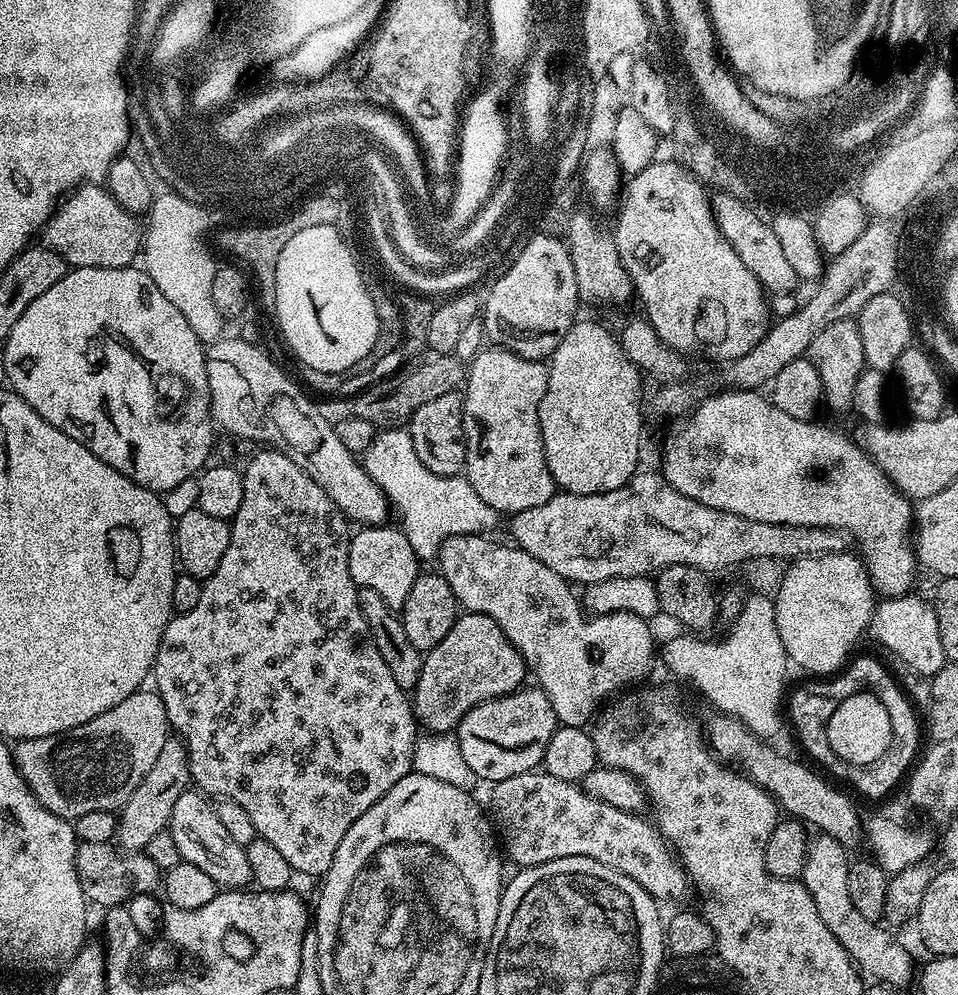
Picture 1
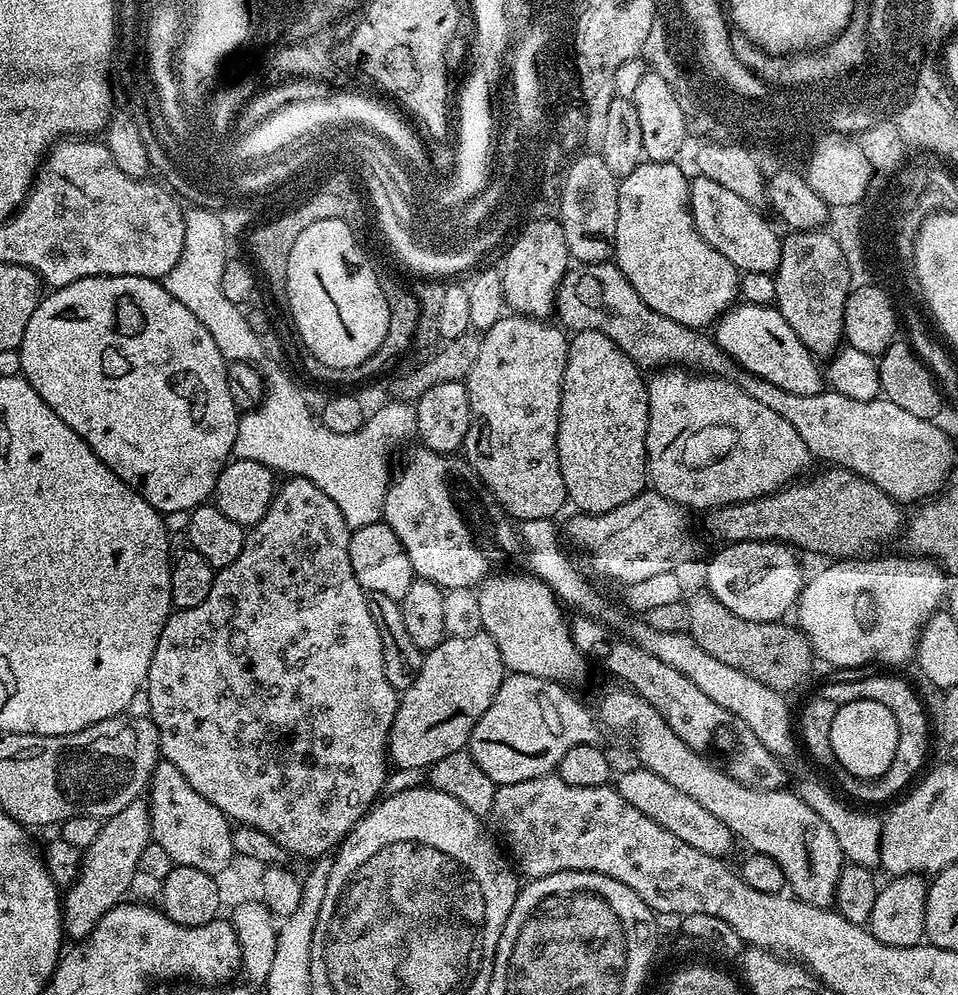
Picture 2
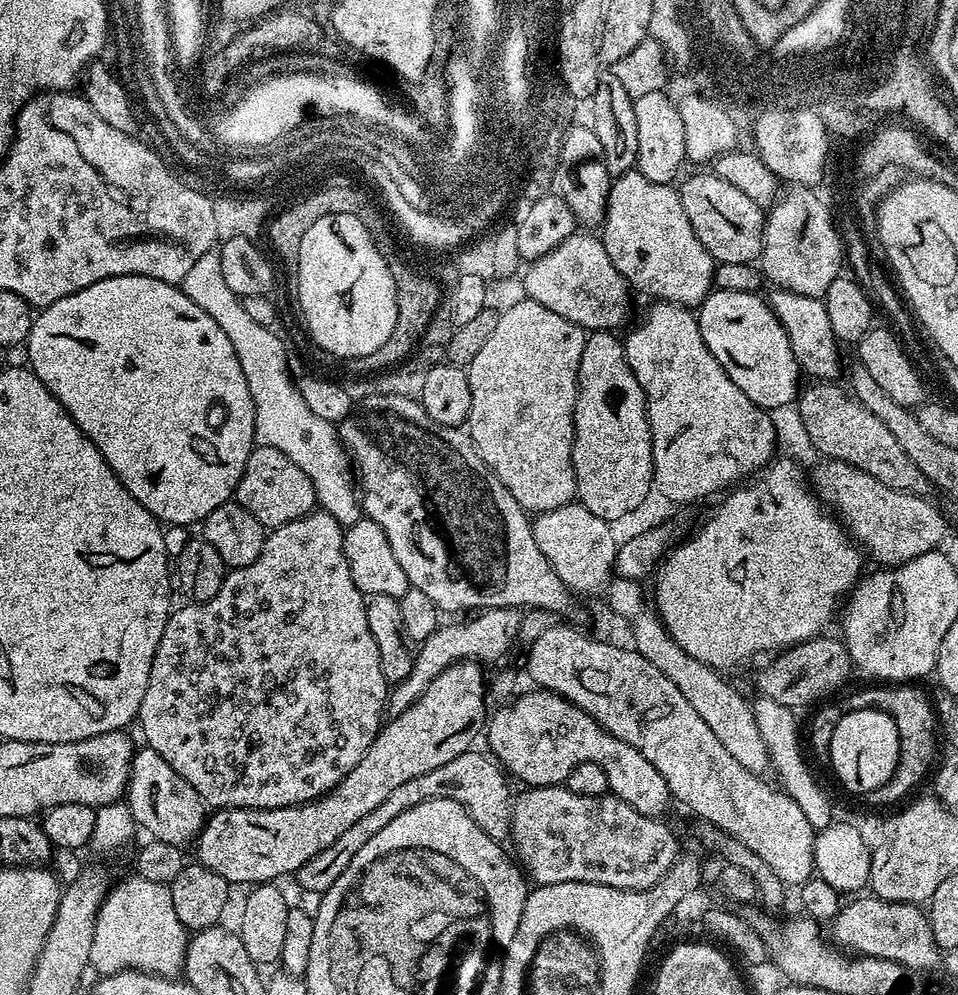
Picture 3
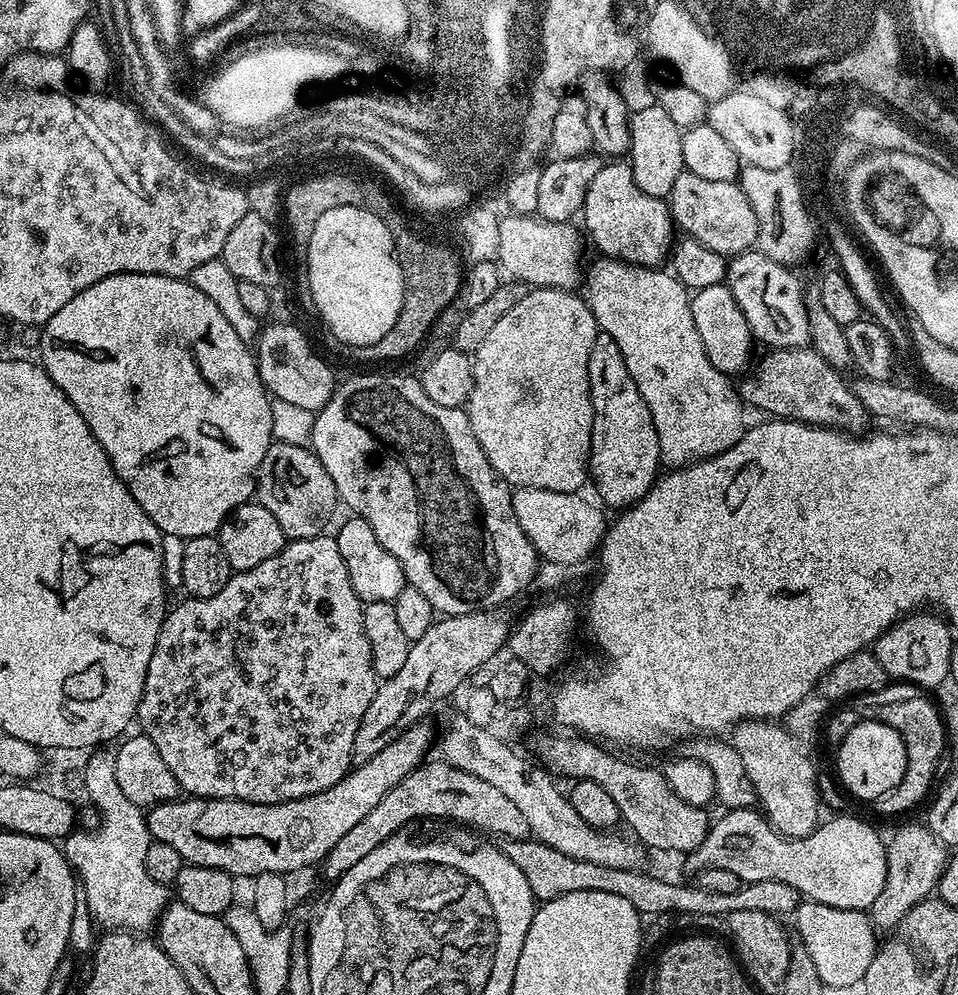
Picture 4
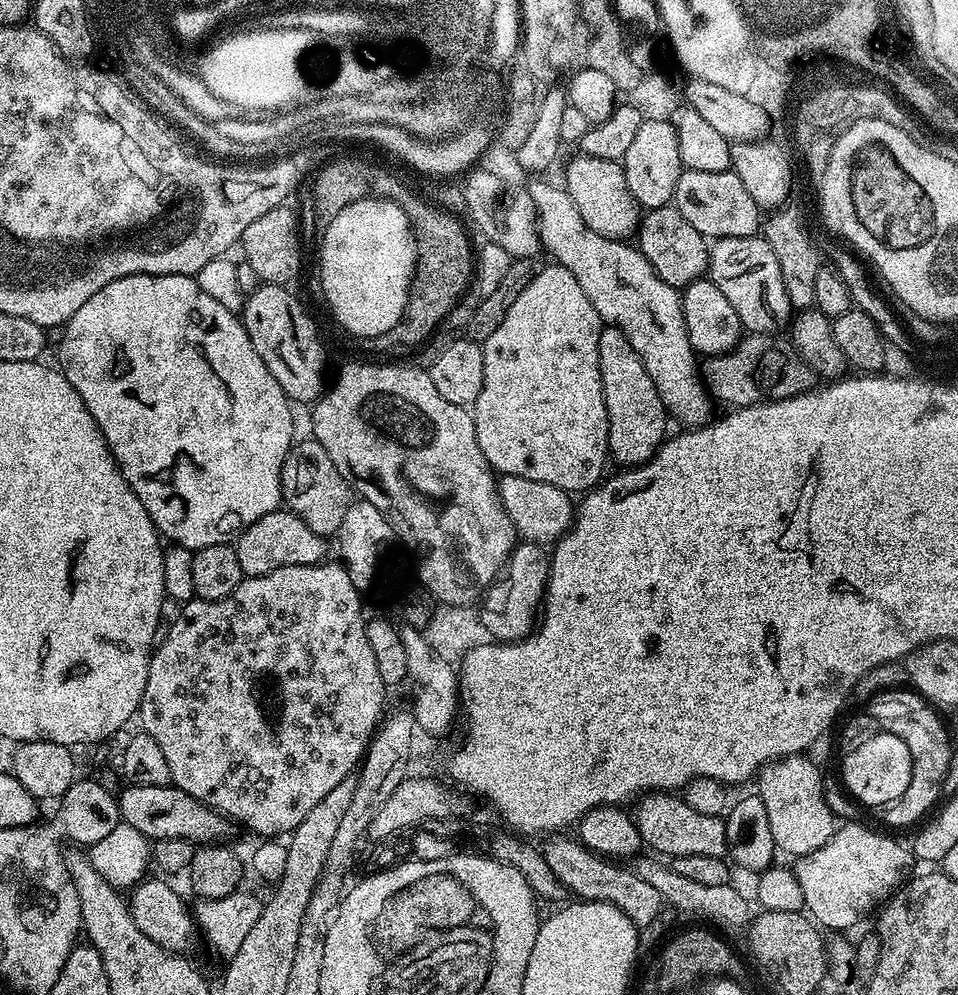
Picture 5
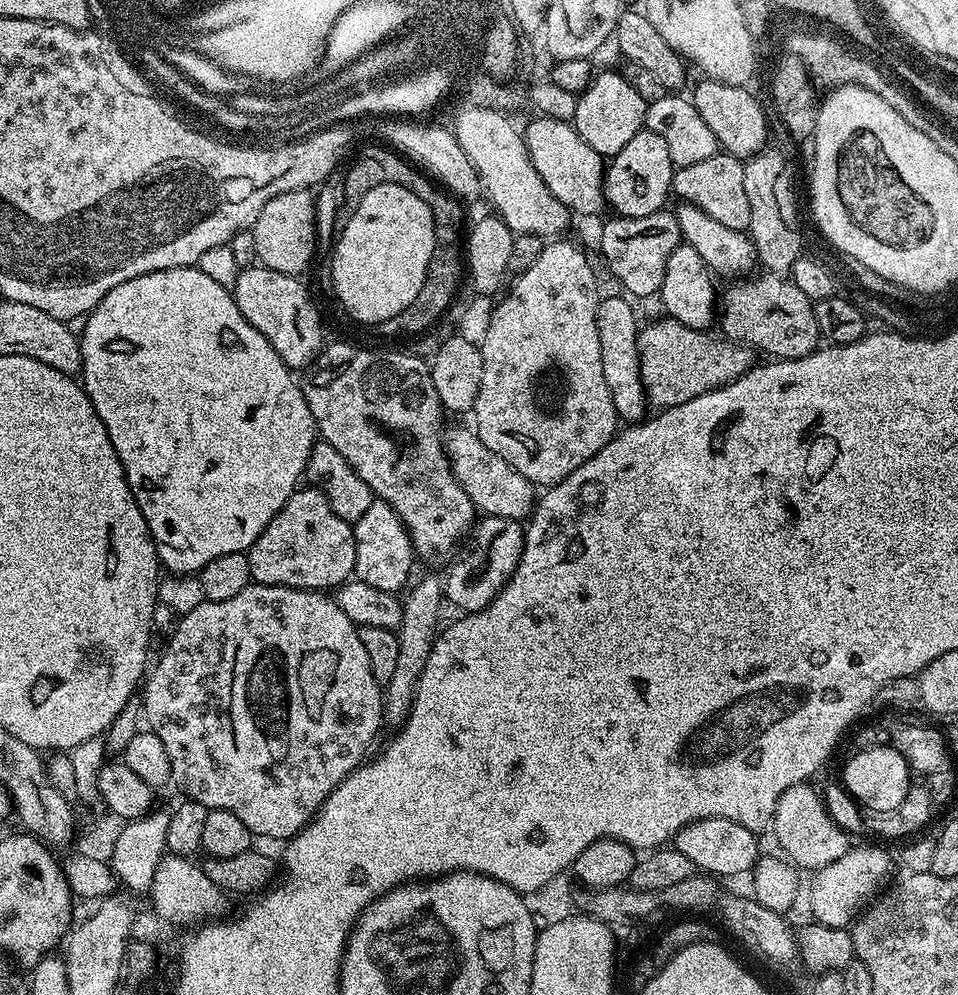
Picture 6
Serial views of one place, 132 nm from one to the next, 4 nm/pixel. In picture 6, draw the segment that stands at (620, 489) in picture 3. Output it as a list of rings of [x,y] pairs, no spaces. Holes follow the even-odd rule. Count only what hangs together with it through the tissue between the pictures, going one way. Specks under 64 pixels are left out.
[[[605,295],[598,302],[596,321],[598,346],[602,346],[602,374],[606,374],[606,386],[610,386],[610,398],[614,398],[617,417],[621,421],[628,420],[624,422],[640,422],[645,419],[644,411],[649,411],[650,408],[642,386],[638,362],[638,338],[642,324],[641,321],[636,321],[636,312],[632,309],[633,301],[620,296]]]

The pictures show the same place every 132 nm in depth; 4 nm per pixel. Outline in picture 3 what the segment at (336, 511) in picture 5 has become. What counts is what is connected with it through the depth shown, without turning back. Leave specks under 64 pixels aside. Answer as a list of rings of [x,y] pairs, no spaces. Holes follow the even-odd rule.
[[[270,446],[253,447],[246,468],[242,470],[234,499],[237,504],[250,510],[250,514],[258,518],[265,530],[294,522],[317,507],[314,482],[310,482],[302,469],[294,466],[294,462],[290,462],[290,458],[282,454],[282,450],[274,450]]]

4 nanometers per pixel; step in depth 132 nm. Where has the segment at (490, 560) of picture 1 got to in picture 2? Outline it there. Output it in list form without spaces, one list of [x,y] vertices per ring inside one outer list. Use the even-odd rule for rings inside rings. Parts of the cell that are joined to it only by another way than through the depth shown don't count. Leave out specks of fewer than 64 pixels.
[[[504,572],[501,576],[489,575],[475,591],[482,614],[482,629],[494,638],[502,654],[504,667],[509,673],[521,672],[534,678],[546,678],[557,682],[580,680],[587,674],[585,653],[580,652],[578,646],[574,646],[569,617],[564,617],[565,609],[552,593],[550,586],[543,584],[531,574],[519,576],[516,572]]]

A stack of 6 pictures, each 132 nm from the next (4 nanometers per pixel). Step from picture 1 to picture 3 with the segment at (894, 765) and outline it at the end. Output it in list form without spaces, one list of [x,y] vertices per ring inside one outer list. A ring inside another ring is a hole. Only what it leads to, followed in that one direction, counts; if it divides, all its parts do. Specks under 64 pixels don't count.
[[[892,682],[889,683],[887,686],[872,686],[876,688],[864,688],[861,692],[852,692],[849,694],[848,697],[845,698],[844,702],[842,701],[843,707],[845,709],[851,710],[853,708],[877,708],[880,712],[885,712],[886,714],[890,714],[890,718],[894,718],[894,726],[898,726],[898,734],[900,735],[900,761],[898,762],[898,766],[894,770],[894,774],[886,781],[885,784],[882,786],[878,786],[878,790],[874,790],[873,792],[867,793],[866,800],[869,800],[872,804],[896,804],[899,805],[901,801],[900,799],[903,798],[907,792],[912,792],[915,790],[916,787],[919,786],[920,783],[923,782],[924,779],[929,779],[930,773],[933,771],[934,765],[937,763],[938,755],[936,756],[936,732],[938,736],[938,724],[936,728],[936,712],[932,709],[932,704],[928,701],[928,696],[926,693],[923,692],[922,689],[916,688],[920,686],[913,686],[911,683],[908,682]]]

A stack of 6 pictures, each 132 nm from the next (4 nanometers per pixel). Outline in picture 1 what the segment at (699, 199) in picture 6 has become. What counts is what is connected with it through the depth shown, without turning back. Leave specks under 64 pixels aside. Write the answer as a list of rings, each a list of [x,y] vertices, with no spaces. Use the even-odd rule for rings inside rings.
[[[720,190],[717,196],[711,197],[711,201],[718,230],[722,230],[726,242],[734,246],[734,254],[738,254],[742,262],[746,262],[746,270],[750,270],[750,274],[758,278],[765,293],[792,292],[795,289],[794,286],[798,284],[798,279],[794,270],[790,268],[790,264],[786,262],[785,253],[781,249],[781,243],[778,242],[771,223],[764,221],[763,224],[752,213],[751,203],[745,202],[739,195],[731,196],[728,190]]]

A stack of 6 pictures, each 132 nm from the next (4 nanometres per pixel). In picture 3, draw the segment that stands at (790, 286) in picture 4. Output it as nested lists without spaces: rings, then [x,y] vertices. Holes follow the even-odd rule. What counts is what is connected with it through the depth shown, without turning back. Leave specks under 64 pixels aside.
[[[781,288],[773,289],[774,291],[768,296],[769,304],[772,307],[772,312],[779,318],[780,324],[787,332],[787,337],[790,338],[790,348],[794,353],[794,358],[798,362],[801,371],[808,377],[812,376],[818,382],[830,382],[837,379],[837,374],[840,370],[840,354],[838,347],[840,342],[836,339],[836,335],[831,329],[829,314],[826,313],[823,299],[815,296],[806,296],[794,294],[792,291],[786,291]]]

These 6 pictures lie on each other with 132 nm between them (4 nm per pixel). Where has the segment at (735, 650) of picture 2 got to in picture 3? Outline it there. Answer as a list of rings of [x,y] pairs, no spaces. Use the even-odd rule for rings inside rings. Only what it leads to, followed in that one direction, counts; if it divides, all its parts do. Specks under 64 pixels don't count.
[[[821,634],[805,644],[785,648],[769,660],[772,661],[757,674],[756,684],[765,697],[793,710],[808,707],[811,709],[827,701],[831,697],[828,695],[838,691],[851,678],[852,672],[854,673],[854,665],[843,639],[831,640],[828,634]]]

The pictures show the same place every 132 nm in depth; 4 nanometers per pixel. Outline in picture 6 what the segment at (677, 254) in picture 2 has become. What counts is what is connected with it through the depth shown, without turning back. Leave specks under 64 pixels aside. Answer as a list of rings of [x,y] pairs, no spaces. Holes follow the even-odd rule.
[[[540,116],[526,128],[524,141],[534,162],[534,170],[542,174],[546,190],[550,190],[550,194],[554,194],[558,202],[580,216],[596,216],[600,211],[605,211],[605,157],[600,156],[589,141],[582,139],[569,121]]]

